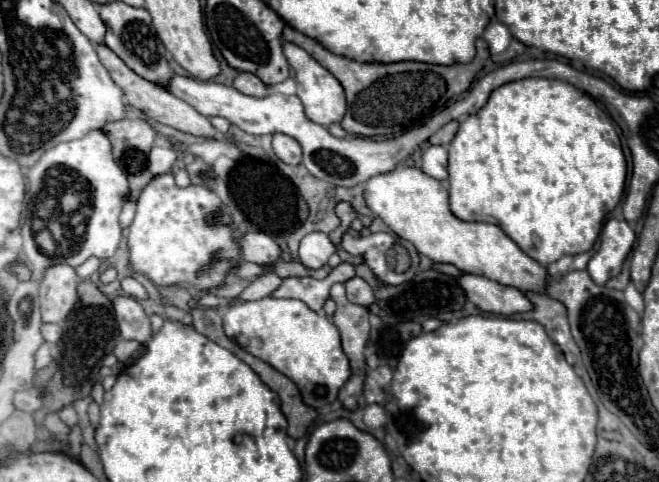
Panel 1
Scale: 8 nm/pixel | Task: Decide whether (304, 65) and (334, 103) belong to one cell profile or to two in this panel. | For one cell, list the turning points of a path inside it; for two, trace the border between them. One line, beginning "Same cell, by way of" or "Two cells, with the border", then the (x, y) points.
Same cell, by way of (315, 91)

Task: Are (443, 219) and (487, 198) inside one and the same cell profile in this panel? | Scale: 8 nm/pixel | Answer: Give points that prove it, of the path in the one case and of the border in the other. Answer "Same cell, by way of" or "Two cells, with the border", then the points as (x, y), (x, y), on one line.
Two cells, with the border (446, 185), (449, 193), (450, 211), (458, 219), (498, 225), (526, 255), (537, 261)

